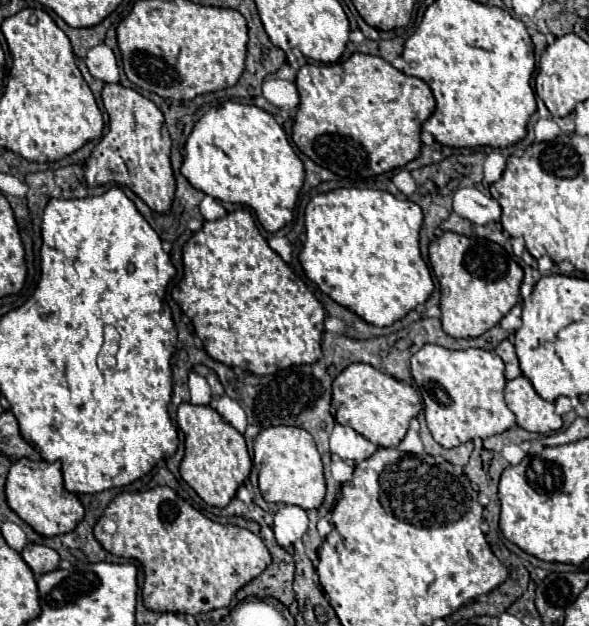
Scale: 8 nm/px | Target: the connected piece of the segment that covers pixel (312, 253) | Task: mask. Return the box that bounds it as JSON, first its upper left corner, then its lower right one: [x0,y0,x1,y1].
[298,188,434,326]

